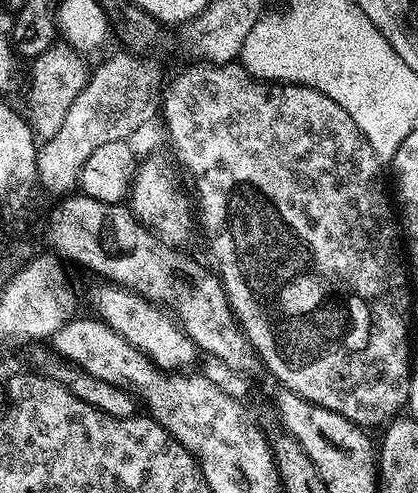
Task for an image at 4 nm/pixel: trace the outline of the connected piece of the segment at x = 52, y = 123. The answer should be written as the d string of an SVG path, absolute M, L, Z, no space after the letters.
M57 41L50 49L46 49L46 53L31 60L32 84L28 87L26 118L37 140L45 141L58 133L70 105L74 104L74 99L82 93L82 89L88 86L90 67L88 71L88 63L80 55L83 54L71 42Z

